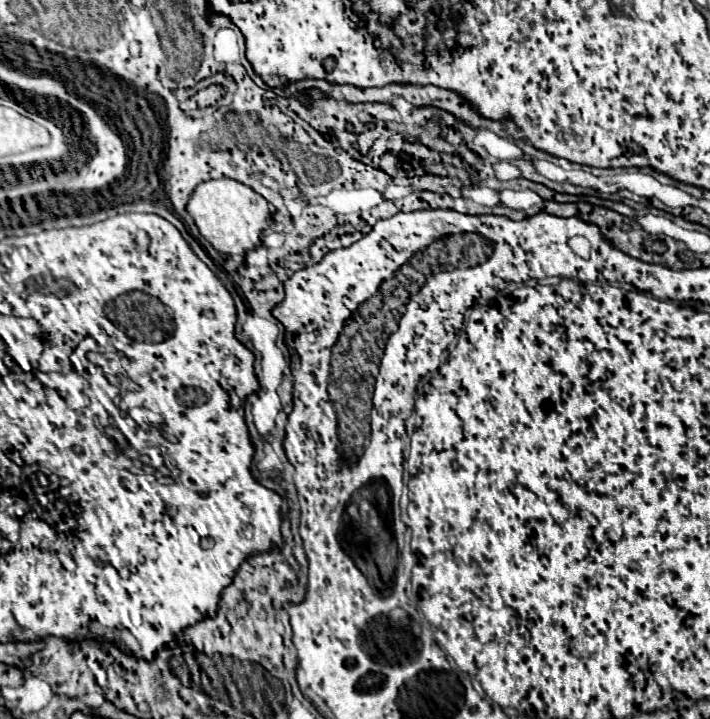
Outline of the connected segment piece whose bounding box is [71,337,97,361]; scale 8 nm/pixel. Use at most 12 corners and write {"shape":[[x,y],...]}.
{"shape":[[91,337],[81,339],[71,357],[83,361],[89,351],[97,351]]}

